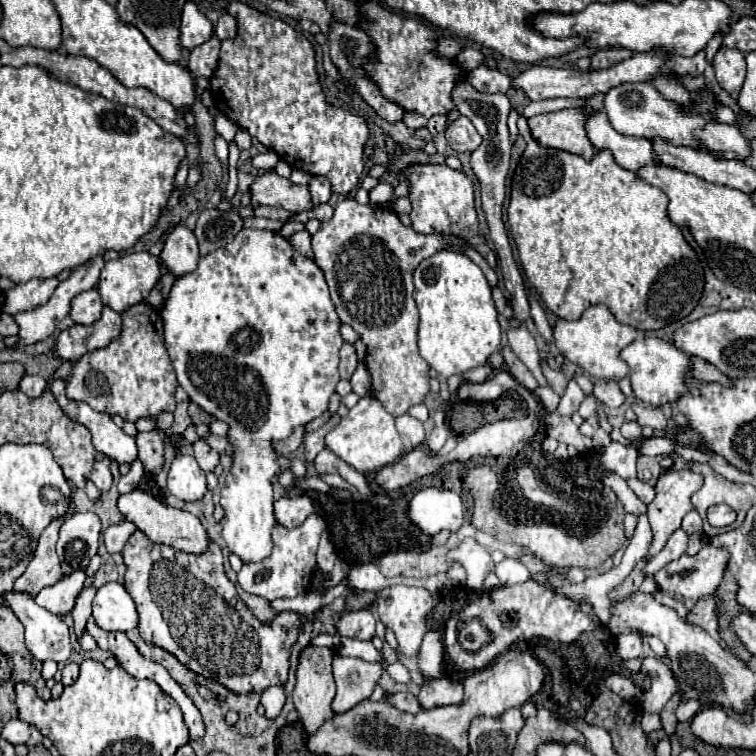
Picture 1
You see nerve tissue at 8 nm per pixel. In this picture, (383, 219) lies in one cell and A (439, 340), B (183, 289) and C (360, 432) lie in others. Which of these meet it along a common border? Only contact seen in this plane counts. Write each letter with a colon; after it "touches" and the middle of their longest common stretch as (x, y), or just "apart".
A: touches (417, 308)
B: touches (328, 289)
C: touches (382, 405)

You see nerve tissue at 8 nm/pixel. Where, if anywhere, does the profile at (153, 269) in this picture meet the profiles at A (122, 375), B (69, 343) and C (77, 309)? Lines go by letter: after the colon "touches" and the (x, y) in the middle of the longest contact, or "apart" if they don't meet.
A: touches (131, 306)
B: touches (113, 309)
C: touches (99, 295)

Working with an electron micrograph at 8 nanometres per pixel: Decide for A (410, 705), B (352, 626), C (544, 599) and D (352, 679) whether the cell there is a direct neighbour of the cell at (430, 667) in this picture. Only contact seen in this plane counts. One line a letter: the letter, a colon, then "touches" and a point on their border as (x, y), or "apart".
A: apart
B: apart
C: touches (443, 643)
D: apart

